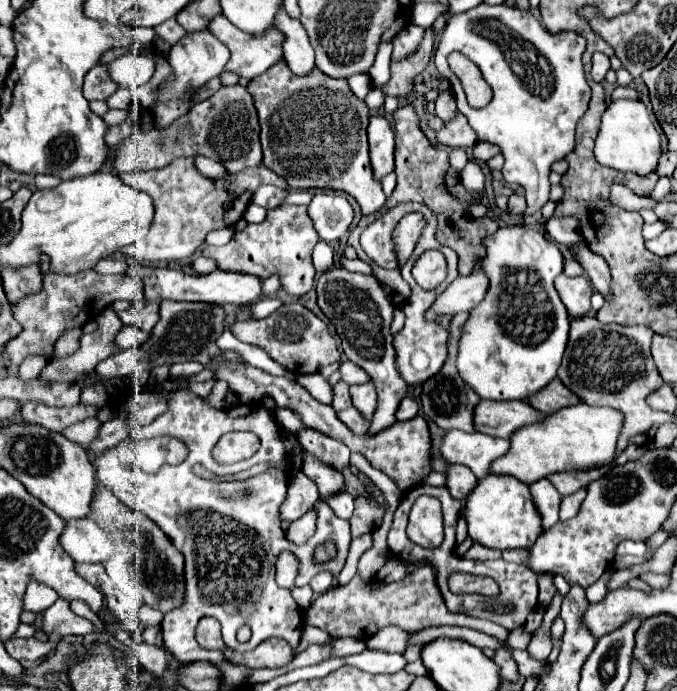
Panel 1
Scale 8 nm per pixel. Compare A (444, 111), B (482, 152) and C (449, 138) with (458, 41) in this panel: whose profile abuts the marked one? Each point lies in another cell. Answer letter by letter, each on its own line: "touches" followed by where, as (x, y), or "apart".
A: touches (454, 97)
B: touches (491, 143)
C: touches (468, 124)

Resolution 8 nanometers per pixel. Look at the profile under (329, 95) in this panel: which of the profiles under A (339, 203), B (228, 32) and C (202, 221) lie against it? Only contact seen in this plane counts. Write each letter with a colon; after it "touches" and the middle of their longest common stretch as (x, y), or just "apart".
A: touches (326, 189)
B: touches (267, 69)
C: touches (276, 174)

